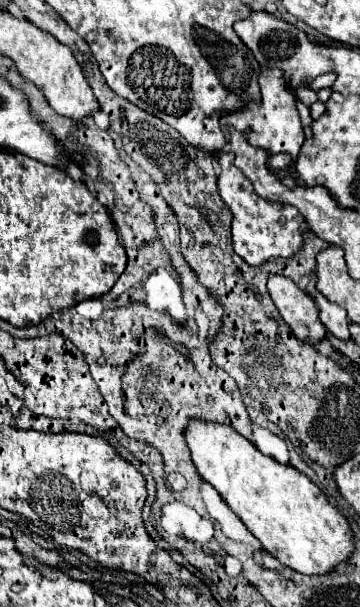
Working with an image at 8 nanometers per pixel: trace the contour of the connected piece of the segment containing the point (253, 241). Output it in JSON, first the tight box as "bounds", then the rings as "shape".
{"bounds":[218,153,304,265],"shape":[[[224,153],[218,155],[222,173],[218,177],[218,189],[220,189],[220,197],[224,199],[224,203],[232,209],[234,213],[234,221],[232,221],[232,243],[234,243],[234,251],[248,263],[248,265],[260,265],[264,261],[268,261],[270,257],[292,257],[292,253],[296,253],[302,247],[302,235],[300,231],[304,229],[304,217],[290,205],[282,205],[276,201],[268,201],[262,199],[254,193],[252,183],[242,175],[242,171],[238,167],[234,167],[232,163],[232,155]]]}

